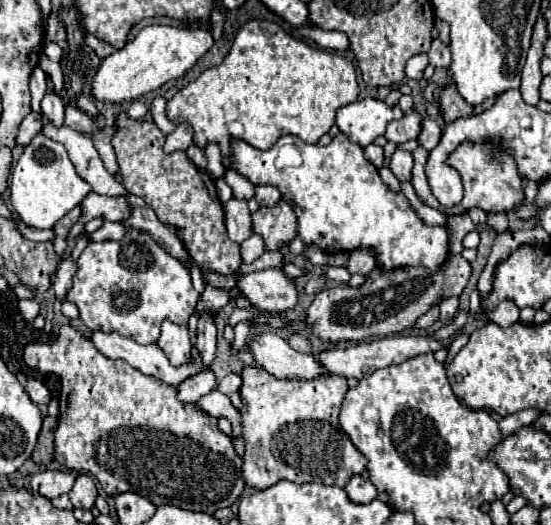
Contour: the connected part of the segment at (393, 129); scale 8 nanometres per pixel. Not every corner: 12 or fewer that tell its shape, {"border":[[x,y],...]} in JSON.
{"border":[[418,112],[392,120],[386,140],[402,144],[420,132],[422,116]]}

